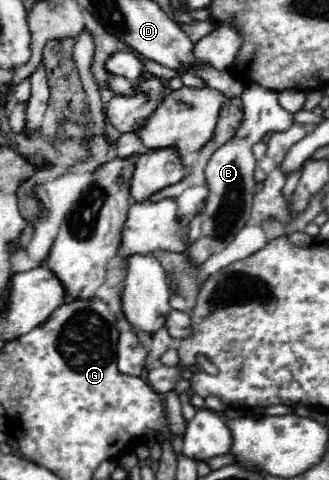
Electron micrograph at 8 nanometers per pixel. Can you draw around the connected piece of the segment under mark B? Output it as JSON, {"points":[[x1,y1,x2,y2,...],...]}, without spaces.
{"points":[[256,82,244,86,242,92,242,120,236,128,236,134,222,144,210,158,206,166,206,182,208,182,208,198,200,214,188,226,188,258,194,264,202,264,210,254,224,250,236,236,236,232,248,222,252,198,254,198,254,170,256,158,252,154,252,146,258,144,268,132,282,132,294,124,292,112,284,110,278,102,278,92,266,90]]}

